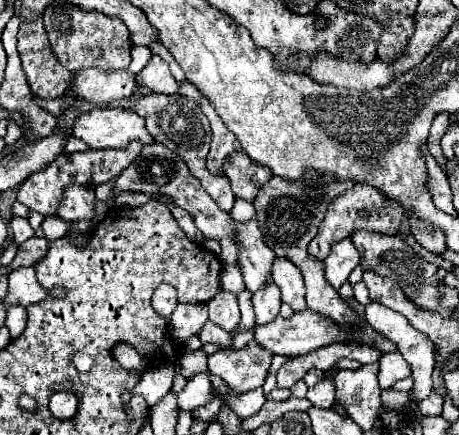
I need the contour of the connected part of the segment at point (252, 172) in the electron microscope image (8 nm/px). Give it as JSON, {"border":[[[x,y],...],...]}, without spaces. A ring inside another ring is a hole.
{"border":[[[235,151],[225,159],[223,173],[229,177],[235,197],[243,197],[247,201],[253,201],[259,187],[271,179],[269,167],[253,163],[241,151]]]}

